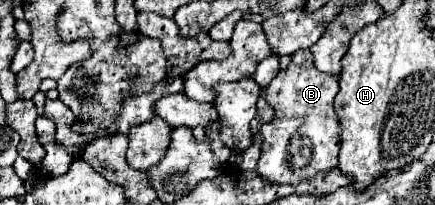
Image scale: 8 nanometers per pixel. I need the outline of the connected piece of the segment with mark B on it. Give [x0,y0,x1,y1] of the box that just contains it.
[258,51,340,185]

